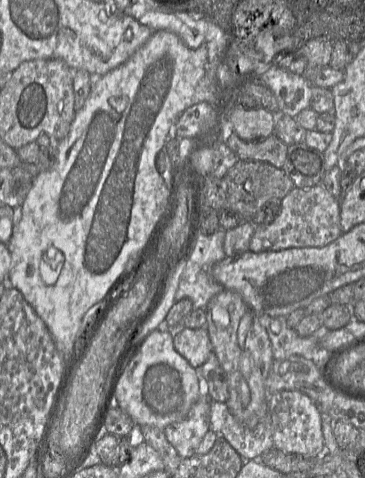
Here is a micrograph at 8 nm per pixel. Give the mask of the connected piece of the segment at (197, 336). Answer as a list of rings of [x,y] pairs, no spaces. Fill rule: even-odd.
[[[183,328],[175,331],[173,344],[193,368],[200,368],[213,352],[212,343],[205,328]]]

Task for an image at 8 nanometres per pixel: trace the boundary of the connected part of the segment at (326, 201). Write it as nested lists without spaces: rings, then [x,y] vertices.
[[[323,185],[293,188],[282,200],[279,215],[267,226],[256,226],[249,251],[277,252],[291,248],[321,248],[343,234],[340,223],[340,200],[333,197]]]

